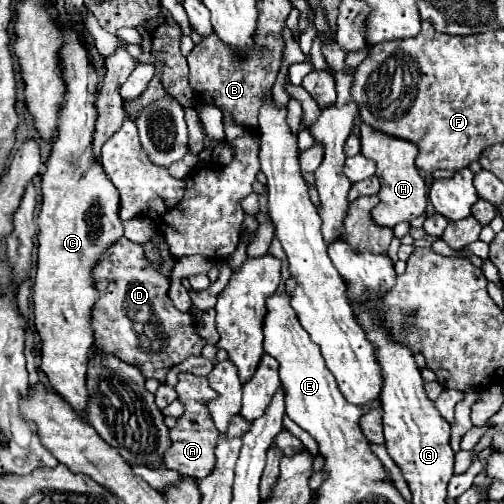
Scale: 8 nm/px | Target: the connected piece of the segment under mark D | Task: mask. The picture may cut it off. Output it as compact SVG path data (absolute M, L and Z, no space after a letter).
M126 236L118 238L118 242L114 242L92 268L92 276L98 290L98 300L92 308L92 328L98 348L118 356L124 362L136 364L146 378L158 378L162 384L170 366L184 362L190 354L200 354L204 340L198 336L190 314L180 312L172 306L168 298L170 282L148 264L142 244L130 242Z

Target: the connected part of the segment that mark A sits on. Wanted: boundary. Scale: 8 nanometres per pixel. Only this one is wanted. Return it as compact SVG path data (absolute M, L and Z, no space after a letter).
M180 372L178 384L174 388L178 392L178 400L184 404L184 414L178 418L176 426L170 430L172 448L164 454L164 466L170 470L178 470L184 476L202 480L210 472L214 472L214 448L218 444L220 432L214 426L214 420L206 408L206 402L218 394L210 388L206 376L196 376L192 372Z

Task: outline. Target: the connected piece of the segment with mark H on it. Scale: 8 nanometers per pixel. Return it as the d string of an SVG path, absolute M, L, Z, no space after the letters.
M362 124L360 142L362 142L362 154L368 160L376 162L376 168L378 168L376 176L380 178L380 192L378 192L380 202L370 212L374 224L384 226L384 228L394 228L396 224L400 224L404 220L412 220L412 218L424 214L426 206L428 206L428 196L426 196L424 178L418 174L418 170L414 166L414 158L418 154L416 144L400 140L400 138L390 138L382 132L368 128L366 124Z

